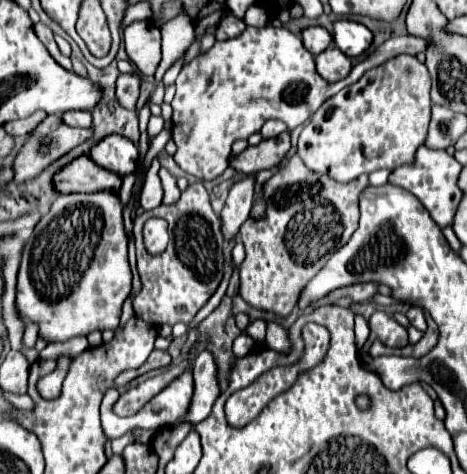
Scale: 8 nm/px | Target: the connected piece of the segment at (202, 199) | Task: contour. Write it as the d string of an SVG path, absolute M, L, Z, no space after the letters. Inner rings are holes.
M202 182L190 184L176 204L160 204L158 208L136 216L134 236L138 274L142 280L142 292L132 304L136 316L150 326L174 326L176 322L190 324L224 278L224 238L220 232L220 218L214 214ZM148 218L164 218L170 226L170 244L162 254L150 254L144 246L142 228Z

